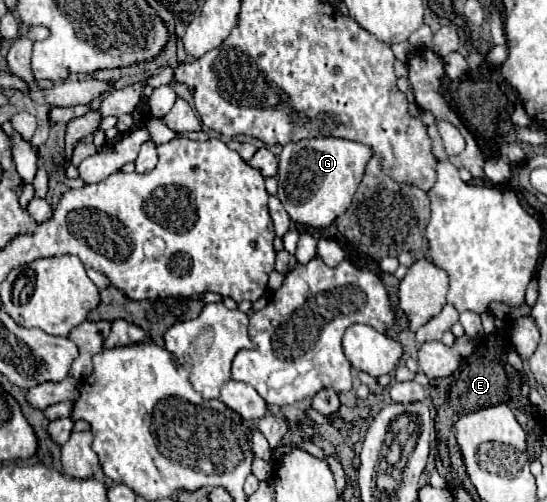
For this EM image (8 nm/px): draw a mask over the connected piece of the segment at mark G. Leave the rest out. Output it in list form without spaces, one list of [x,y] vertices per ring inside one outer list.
[[[308,138],[286,144],[278,170],[278,198],[288,216],[296,224],[326,228],[352,202],[352,196],[364,176],[364,168],[372,158],[370,146],[342,138]]]

